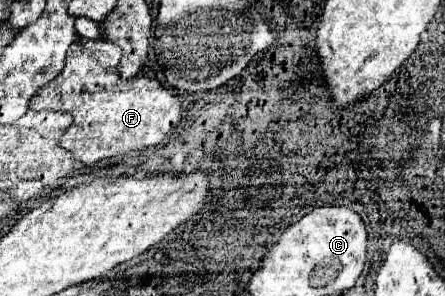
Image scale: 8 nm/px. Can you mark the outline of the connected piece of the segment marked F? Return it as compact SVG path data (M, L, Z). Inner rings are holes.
M78 37L68 49L62 73L30 99L30 109L58 109L74 117L74 123L62 135L60 145L84 165L94 165L104 157L120 157L130 151L154 147L162 143L180 121L178 99L162 87L158 79L146 75L136 79L120 77L120 57L120 47L110 41Z

